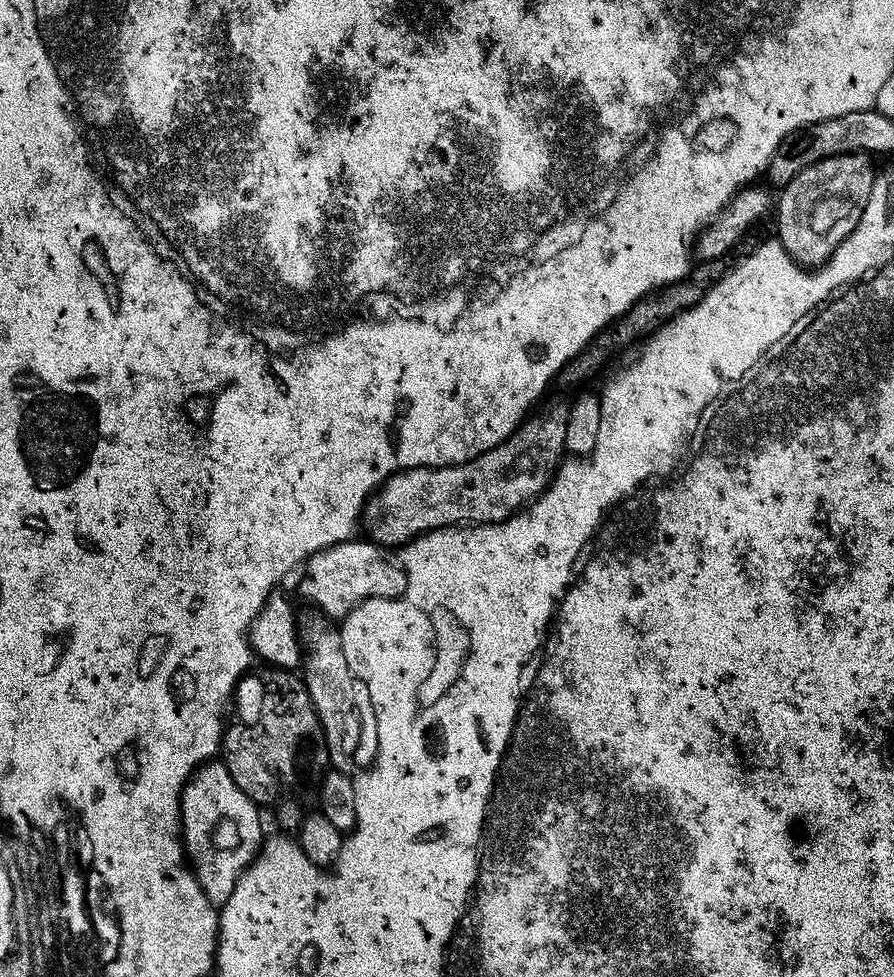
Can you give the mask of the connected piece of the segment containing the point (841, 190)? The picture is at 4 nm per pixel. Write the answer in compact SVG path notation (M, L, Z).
M863 152L842 154L834 158L826 158L814 162L814 166L806 166L802 174L793 178L785 188L779 189L778 199L774 204L776 216L776 232L780 244L789 256L801 266L819 266L838 250L838 246L853 232L866 210L866 202L870 202L872 187L876 181L877 169L872 169L871 155Z

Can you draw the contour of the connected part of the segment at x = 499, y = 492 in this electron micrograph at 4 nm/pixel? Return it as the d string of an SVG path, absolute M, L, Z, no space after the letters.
M552 404L541 416L529 415L497 448L491 448L473 460L467 460L465 464L447 464L441 468L405 468L393 472L390 479L384 481L364 505L363 527L372 528L371 539L381 545L403 546L425 532L437 532L440 528L497 524L508 520L533 500L537 500L551 484L556 469L566 456L564 443L567 421L568 408L565 405Z

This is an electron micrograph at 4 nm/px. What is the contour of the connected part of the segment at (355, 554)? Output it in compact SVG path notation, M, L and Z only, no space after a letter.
M353 538L341 544L331 544L328 548L316 552L303 565L304 592L317 604L319 611L328 618L343 618L348 615L352 608L358 607L363 600L370 598L386 598L394 600L404 595L408 588L408 575L404 573L403 567L395 559L388 560L388 556L379 543L371 539Z

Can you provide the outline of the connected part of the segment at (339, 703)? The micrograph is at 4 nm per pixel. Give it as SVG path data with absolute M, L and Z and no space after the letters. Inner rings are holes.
M320 614L315 615L308 616L305 620L303 617L298 628L304 651L304 685L310 694L310 702L314 702L314 710L322 722L331 767L352 774L357 771L356 755L360 752L360 739L363 738L364 732L375 733L376 711L366 682L362 682L362 678L352 673L350 662L346 662L346 654L342 654L339 627L331 619Z

